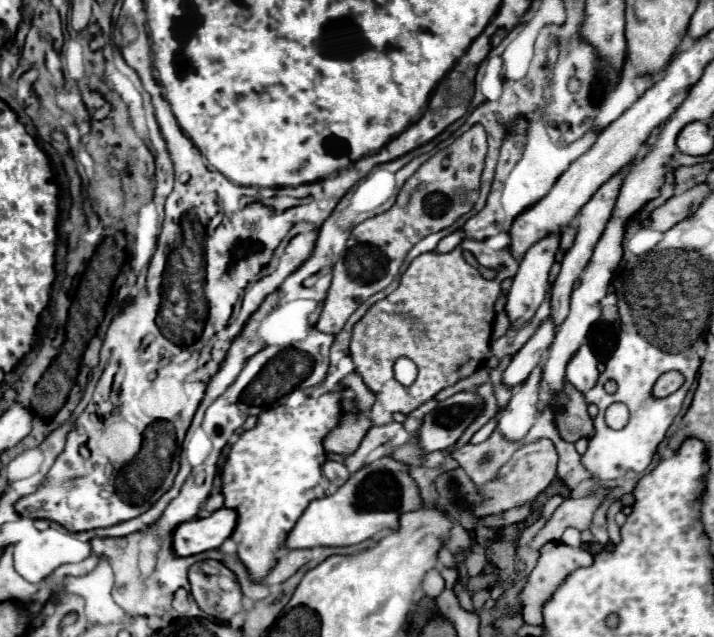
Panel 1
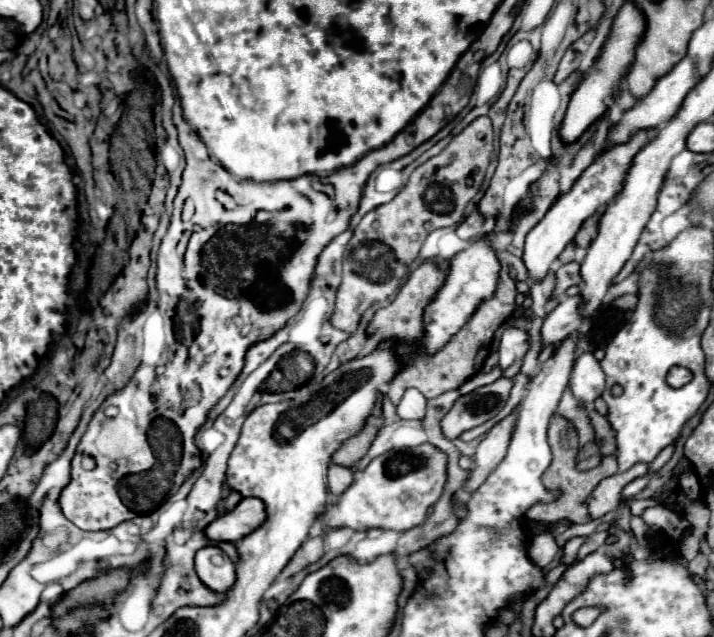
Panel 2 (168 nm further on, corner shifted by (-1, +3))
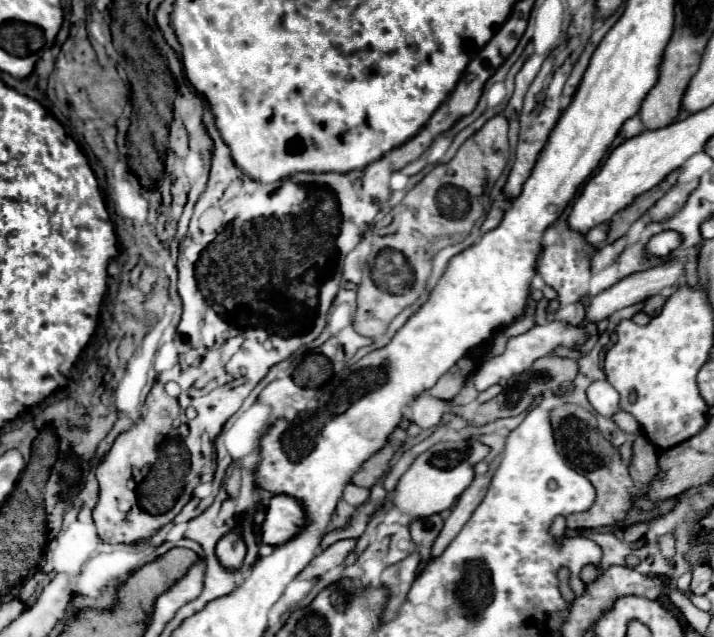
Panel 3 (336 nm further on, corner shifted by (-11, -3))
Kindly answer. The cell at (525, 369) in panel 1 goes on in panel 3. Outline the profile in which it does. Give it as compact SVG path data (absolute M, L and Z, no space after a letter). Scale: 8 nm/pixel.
M665 261L663 265L655 265L647 271L633 273L631 277L621 279L613 287L593 297L587 307L585 319L591 323L599 323L601 319L609 317L613 311L621 307L641 303L657 293L675 287L683 277L685 277L685 265L671 261Z

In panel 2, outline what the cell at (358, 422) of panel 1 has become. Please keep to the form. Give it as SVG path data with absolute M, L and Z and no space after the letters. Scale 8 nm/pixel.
M371 415L371 417L365 421L363 429L361 429L357 435L353 435L351 439L347 439L347 441L333 453L333 457L331 457L333 463L345 465L345 467L355 465L355 463L367 453L371 441L375 439L375 435L377 435L377 431L379 431L381 427L383 427L381 417Z

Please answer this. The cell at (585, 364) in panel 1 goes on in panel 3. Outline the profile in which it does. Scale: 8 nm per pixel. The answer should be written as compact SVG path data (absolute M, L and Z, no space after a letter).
M595 381L587 389L587 397L595 411L603 417L613 417L619 411L619 393L609 381Z

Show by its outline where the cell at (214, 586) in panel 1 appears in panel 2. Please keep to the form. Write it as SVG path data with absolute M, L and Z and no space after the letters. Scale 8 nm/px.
M203 547L195 555L195 571L213 593L227 593L235 583L235 565L219 547Z

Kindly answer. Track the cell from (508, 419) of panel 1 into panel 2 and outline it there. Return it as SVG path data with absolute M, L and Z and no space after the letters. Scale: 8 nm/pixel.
M517 407L503 421L499 421L479 443L475 467L471 469L471 477L465 483L465 489L469 493L483 485L493 467L497 467L497 463L501 463L501 459L505 457L505 451L509 449L509 435L513 435L513 423L517 423Z

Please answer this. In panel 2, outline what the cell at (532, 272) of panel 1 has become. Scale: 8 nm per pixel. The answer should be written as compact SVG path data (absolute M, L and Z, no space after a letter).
M639 131L631 137L629 143L625 145L617 145L609 151L605 151L603 155L599 155L583 173L581 177L575 181L573 189L565 195L561 195L557 199L557 203L547 211L547 215L527 233L527 239L525 239L525 251L523 251L523 263L527 267L527 283L529 285L535 285L535 283L541 283L541 279L545 279L545 275L551 271L551 265L553 261L559 257L559 253L573 241L575 233L579 231L581 223L591 217L601 205L607 205L621 189L621 183L623 183L623 177L629 169L629 163L631 159L635 157L635 153L645 145L647 141L647 133L645 131Z

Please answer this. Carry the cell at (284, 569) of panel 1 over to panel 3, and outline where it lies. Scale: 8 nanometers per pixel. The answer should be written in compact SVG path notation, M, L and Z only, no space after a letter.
M343 539L343 541L337 541L333 543L331 547L327 547L323 553L319 553L301 573L299 573L299 579L315 579L315 577L321 577L323 573L327 573L329 569L341 565L347 555L355 549L357 545L357 539Z

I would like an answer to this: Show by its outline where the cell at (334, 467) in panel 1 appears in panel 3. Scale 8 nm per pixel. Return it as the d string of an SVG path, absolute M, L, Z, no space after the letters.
M349 483L349 485L345 487L345 491L343 491L343 499L345 499L349 505L359 507L359 505L363 505L363 503L369 499L369 489L363 489L363 487L357 487L357 485Z

